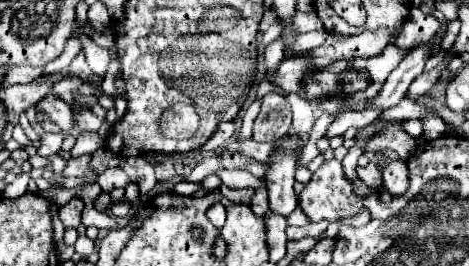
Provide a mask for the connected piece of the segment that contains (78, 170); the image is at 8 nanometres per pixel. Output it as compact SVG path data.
M90 155L68 159L62 175L64 177L78 177L78 179L82 179L82 185L92 185L98 181L98 175L90 167Z

